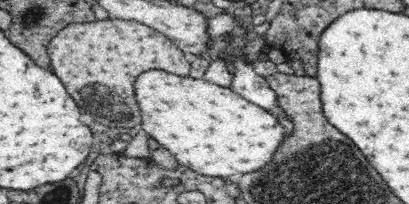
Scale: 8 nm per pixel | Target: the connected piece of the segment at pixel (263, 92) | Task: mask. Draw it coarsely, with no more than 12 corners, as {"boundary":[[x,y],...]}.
{"boundary":[[242,57],[235,67],[231,90],[279,118],[276,92]]}

